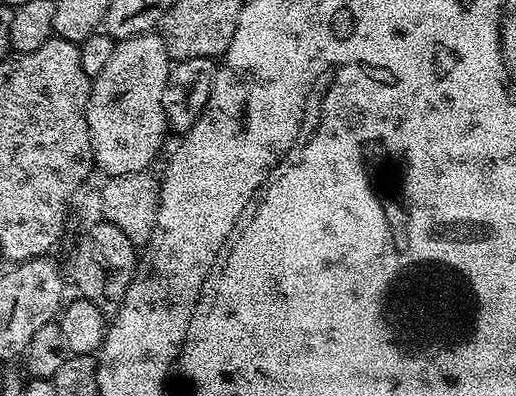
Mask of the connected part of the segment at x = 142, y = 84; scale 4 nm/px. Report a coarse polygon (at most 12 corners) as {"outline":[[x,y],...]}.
{"outline":[[160,34],[117,43],[85,120],[102,176],[152,168],[167,132]]}

